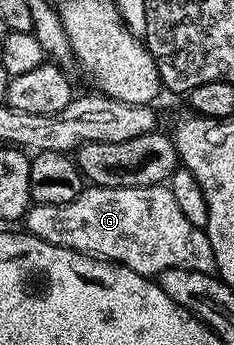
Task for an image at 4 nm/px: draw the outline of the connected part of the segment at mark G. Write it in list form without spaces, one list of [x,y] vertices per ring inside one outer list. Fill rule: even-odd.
[[[165,184],[135,189],[113,189],[103,185],[86,187],[72,203],[31,204],[24,224],[25,232],[34,237],[123,265],[148,278],[169,269],[215,272],[212,243],[205,229],[196,227],[184,216],[176,203],[176,195],[172,195]]]

